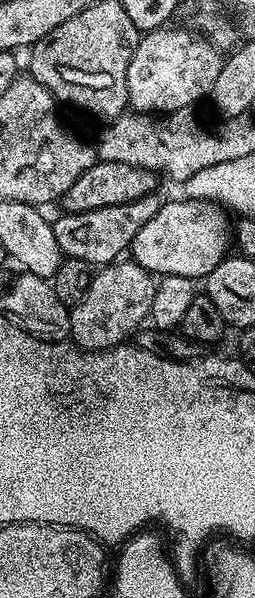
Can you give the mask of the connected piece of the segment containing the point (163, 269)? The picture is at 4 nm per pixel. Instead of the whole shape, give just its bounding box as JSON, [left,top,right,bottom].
[130,201,230,280]

